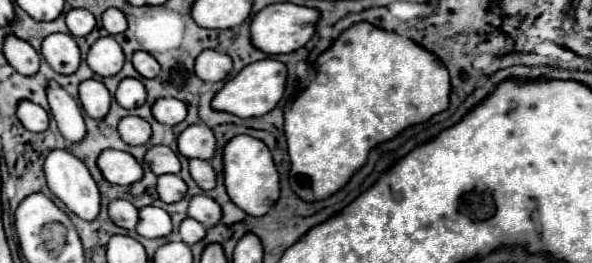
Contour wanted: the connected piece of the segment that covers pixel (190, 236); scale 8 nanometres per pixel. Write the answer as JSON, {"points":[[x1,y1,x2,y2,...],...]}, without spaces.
{"points":[[185,218,183,222,181,222,181,226,179,226,179,236,181,236,181,242,185,242,185,244,195,244,195,242,199,242,201,238,203,238,203,234,205,234,205,226,203,224,199,224,197,220,193,220,193,218]]}

